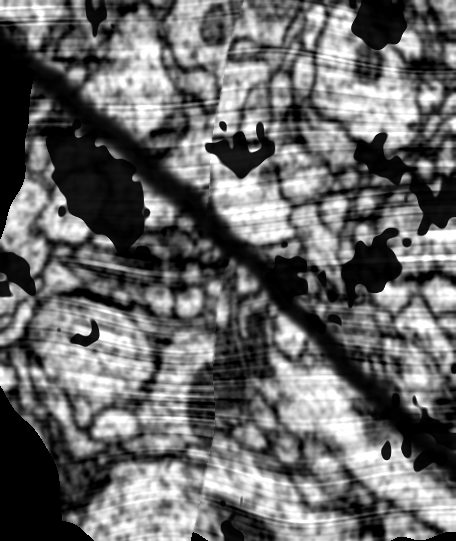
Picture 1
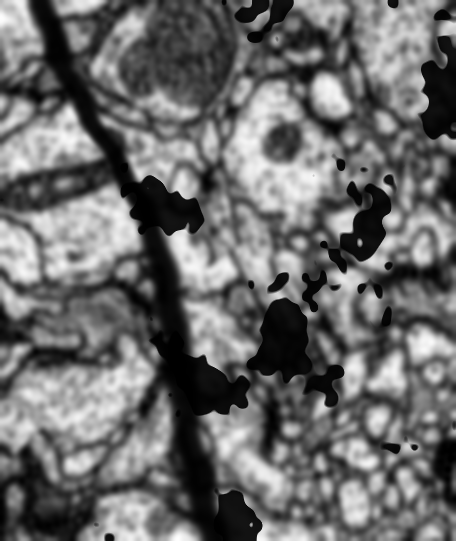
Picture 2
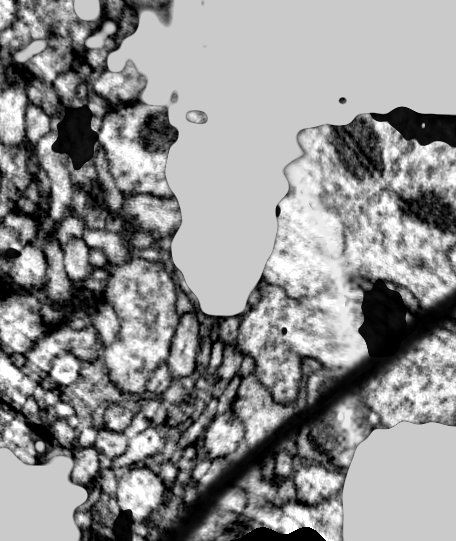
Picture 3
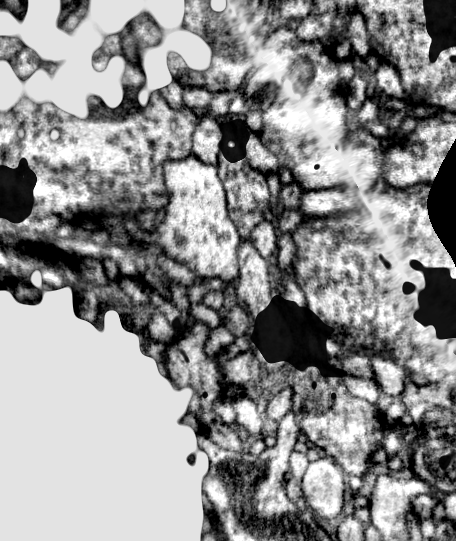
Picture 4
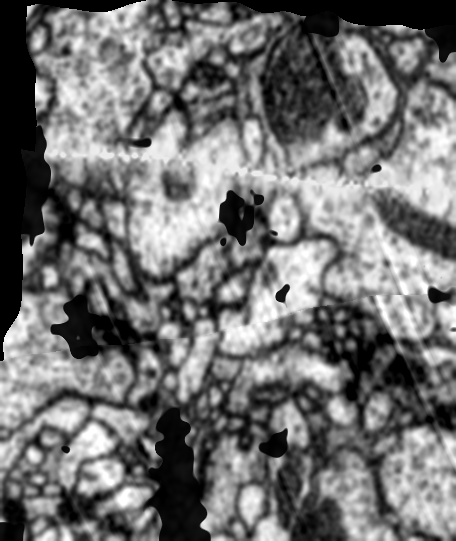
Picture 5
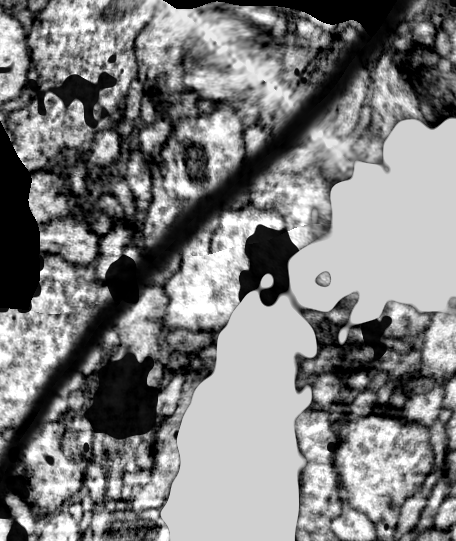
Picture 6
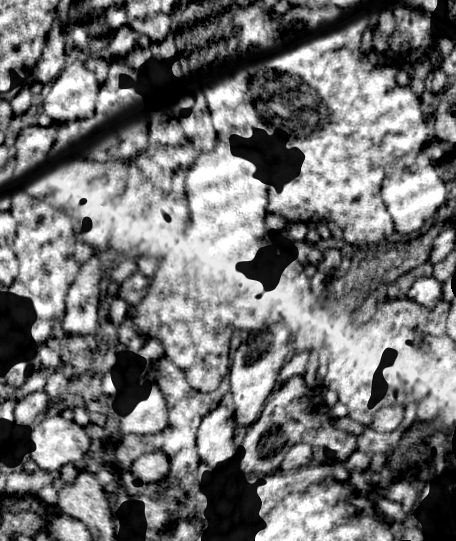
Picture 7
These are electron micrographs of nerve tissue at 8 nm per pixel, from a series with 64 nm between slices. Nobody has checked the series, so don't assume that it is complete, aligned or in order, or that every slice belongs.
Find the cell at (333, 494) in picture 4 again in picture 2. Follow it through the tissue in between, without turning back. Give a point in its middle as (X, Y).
(356, 508)

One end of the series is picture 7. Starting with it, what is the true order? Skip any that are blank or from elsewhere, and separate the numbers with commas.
7, 3, 2, 5, 1, 6, 4

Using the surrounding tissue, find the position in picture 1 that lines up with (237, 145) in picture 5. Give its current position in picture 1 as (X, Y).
(330, 25)

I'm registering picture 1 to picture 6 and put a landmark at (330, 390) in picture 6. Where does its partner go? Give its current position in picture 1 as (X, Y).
(178, 304)

